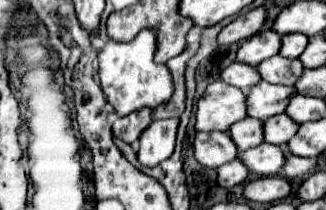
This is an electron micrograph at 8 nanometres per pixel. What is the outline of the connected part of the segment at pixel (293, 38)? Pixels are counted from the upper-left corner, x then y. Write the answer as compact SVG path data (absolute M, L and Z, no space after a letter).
M302 33L284 35L284 37L282 37L280 55L282 55L282 57L288 57L288 59L296 59L296 57L300 57L302 51L306 49L306 43L308 43L308 37L302 35Z

